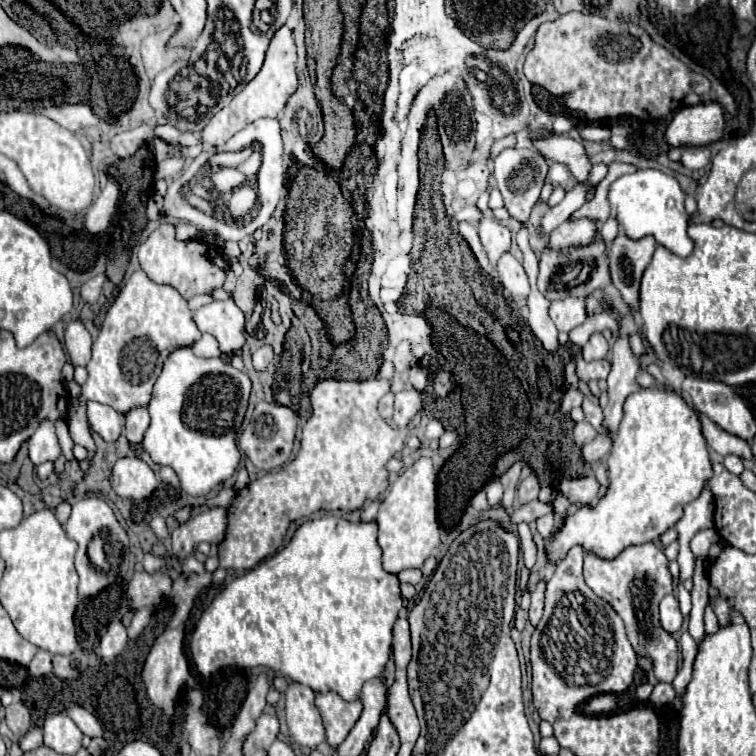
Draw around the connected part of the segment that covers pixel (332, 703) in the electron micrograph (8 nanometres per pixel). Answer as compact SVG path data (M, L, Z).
M317 693L315 695L315 705L323 717L323 725L327 731L327 743L331 747L339 747L353 725L357 723L361 715L361 701L345 701L337 693Z

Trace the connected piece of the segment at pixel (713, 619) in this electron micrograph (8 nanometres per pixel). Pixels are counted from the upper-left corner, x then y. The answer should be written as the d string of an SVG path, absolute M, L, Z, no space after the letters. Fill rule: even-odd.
M710 603L706 605L704 614L704 624L706 633L714 633L719 627L714 607Z

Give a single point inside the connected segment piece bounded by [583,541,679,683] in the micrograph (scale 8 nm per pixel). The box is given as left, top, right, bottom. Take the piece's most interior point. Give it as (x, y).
(635, 581)

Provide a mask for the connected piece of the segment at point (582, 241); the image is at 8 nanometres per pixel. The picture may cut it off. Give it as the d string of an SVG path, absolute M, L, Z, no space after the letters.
M589 217L567 219L551 233L549 243L559 251L569 245L587 245L595 235L597 235L597 223L593 219Z

